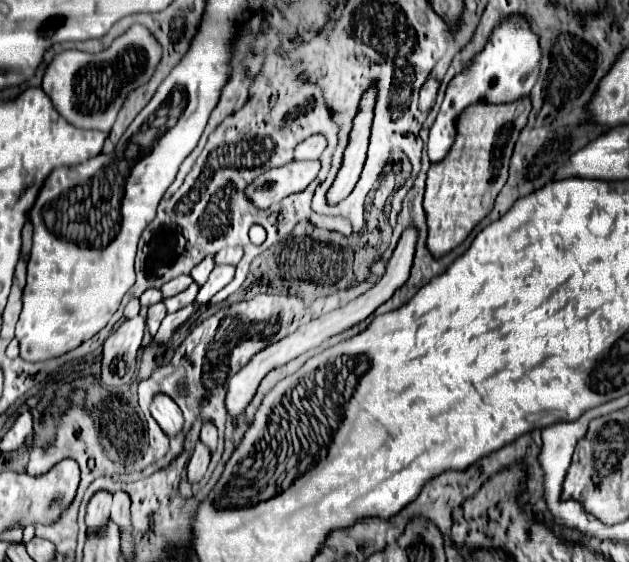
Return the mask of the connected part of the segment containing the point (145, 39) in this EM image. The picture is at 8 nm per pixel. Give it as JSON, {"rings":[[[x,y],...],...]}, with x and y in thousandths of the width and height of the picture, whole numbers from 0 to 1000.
{"rings":[[[210,44],[203,59],[159,94],[130,94],[124,87],[95,91],[70,126],[67,158],[108,219],[130,230],[175,233],[197,173],[238,144],[254,105],[258,84],[245,62],[226,44]]]}

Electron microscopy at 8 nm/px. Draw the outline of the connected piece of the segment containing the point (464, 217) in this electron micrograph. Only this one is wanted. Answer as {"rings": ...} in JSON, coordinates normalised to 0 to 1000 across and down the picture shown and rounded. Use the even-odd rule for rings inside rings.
{"rings":[[[836,169],[814,183],[792,183],[792,187],[776,183],[776,180],[760,180],[747,190],[741,190],[734,198],[734,205],[728,208],[722,258],[715,262],[712,276],[703,286],[696,286],[684,297],[680,319],[677,319],[677,347],[674,347],[674,372],[680,383],[677,436],[690,457],[703,457],[712,447],[719,447],[722,440],[728,440],[747,418],[747,411],[782,375],[785,354],[808,319],[808,286],[811,286],[814,265],[817,265],[817,254],[820,254],[827,233],[839,219],[843,198],[846,198],[846,180],[843,180],[843,169]],[[769,351],[776,351],[776,372],[766,361]]]}

